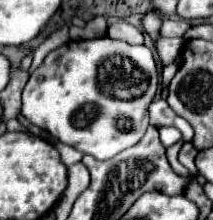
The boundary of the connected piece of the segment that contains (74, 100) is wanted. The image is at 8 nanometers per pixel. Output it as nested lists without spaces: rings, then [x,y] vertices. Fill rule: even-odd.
[[[109,36],[77,40],[45,56],[23,90],[21,112],[31,124],[79,152],[111,160],[143,138],[149,126],[147,108],[157,88],[159,74],[147,46],[131,46]]]

